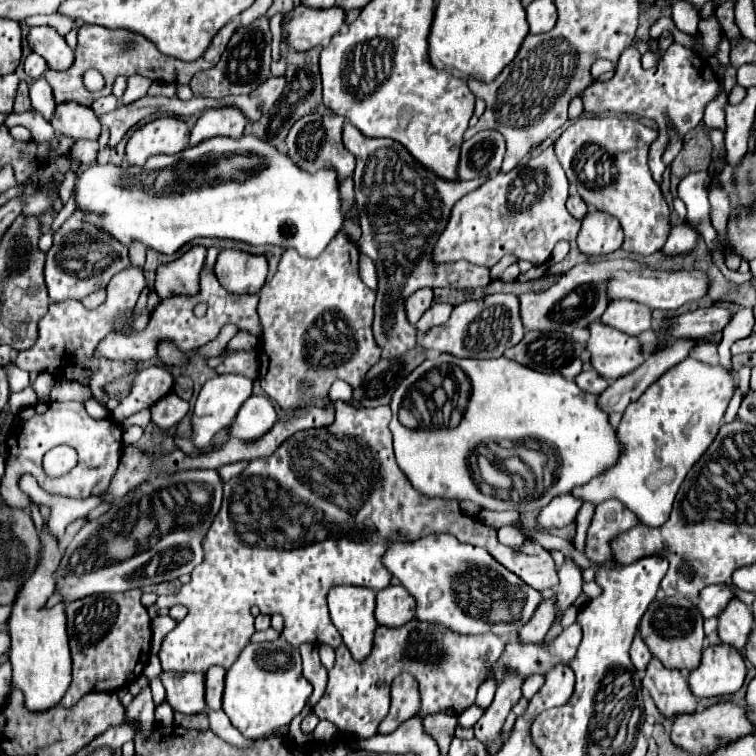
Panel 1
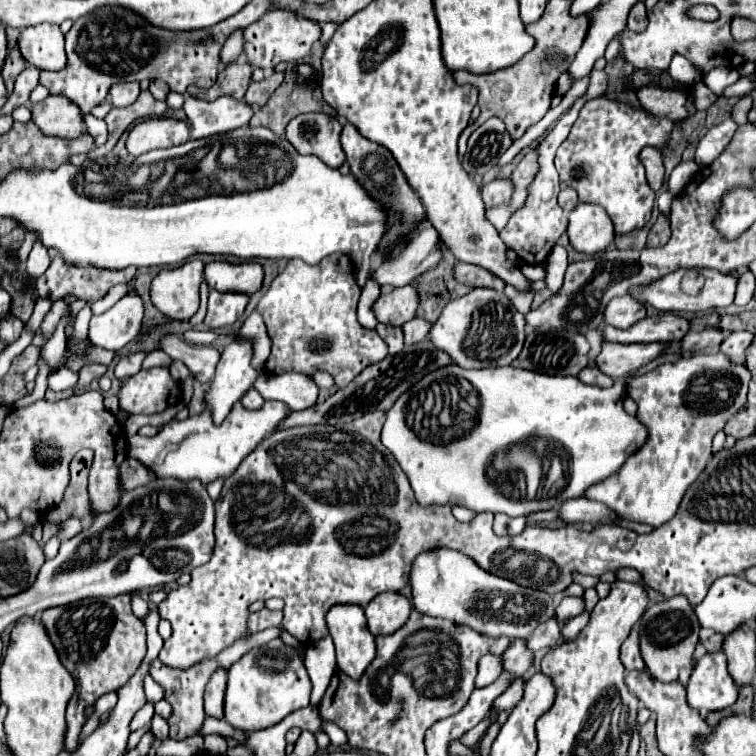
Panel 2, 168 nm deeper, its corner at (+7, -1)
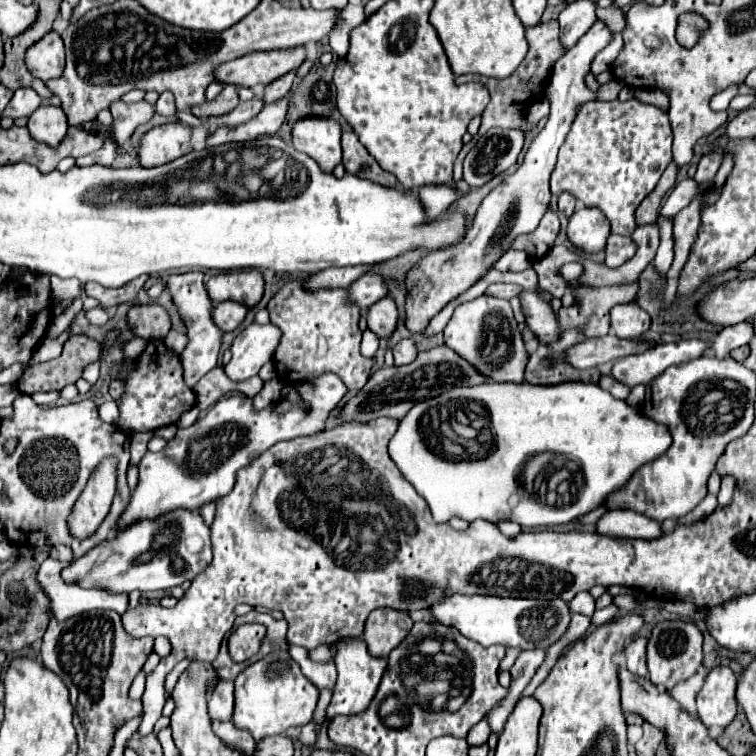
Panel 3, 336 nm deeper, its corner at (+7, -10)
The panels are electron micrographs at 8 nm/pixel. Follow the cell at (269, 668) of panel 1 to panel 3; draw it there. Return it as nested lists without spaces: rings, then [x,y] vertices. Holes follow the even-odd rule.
[[[272,651],[264,659],[248,665],[234,683],[236,703],[232,721],[238,729],[250,731],[256,741],[286,733],[290,727],[302,727],[312,721],[312,713],[318,703],[318,689],[304,677],[300,665],[288,655],[288,651]]]

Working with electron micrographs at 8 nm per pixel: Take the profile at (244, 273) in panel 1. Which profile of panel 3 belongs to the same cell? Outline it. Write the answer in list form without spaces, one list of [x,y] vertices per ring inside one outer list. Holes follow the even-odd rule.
[[[258,269],[220,273],[210,277],[206,291],[214,303],[238,301],[246,307],[256,307],[264,295],[264,279]]]

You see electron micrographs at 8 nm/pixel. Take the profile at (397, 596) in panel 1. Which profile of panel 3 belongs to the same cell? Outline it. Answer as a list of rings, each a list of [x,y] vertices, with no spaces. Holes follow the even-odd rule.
[[[386,607],[374,611],[370,619],[366,619],[362,639],[366,641],[370,655],[388,657],[388,653],[402,643],[410,629],[412,619],[408,617],[408,613]]]

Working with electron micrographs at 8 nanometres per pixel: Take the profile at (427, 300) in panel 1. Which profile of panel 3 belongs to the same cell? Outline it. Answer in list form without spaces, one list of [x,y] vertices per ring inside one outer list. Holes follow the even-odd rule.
[[[388,295],[378,303],[374,303],[368,309],[366,319],[368,319],[368,329],[372,329],[378,337],[390,337],[398,325],[398,307],[394,299]]]

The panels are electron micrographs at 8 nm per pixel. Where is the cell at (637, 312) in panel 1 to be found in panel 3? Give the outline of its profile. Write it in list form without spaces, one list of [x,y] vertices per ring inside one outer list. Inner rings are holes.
[[[636,303],[614,305],[610,309],[610,333],[620,339],[636,339],[650,329],[650,315]]]

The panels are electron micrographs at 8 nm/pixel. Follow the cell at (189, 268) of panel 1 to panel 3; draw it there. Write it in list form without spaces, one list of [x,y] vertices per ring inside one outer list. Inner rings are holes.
[[[188,271],[188,273],[168,275],[168,279],[166,279],[166,287],[168,287],[170,295],[172,295],[174,305],[178,307],[178,313],[180,313],[180,317],[182,317],[186,329],[188,329],[188,337],[190,337],[188,347],[180,355],[182,369],[184,369],[184,383],[190,389],[198,383],[198,379],[206,371],[210,371],[212,367],[218,365],[218,349],[220,349],[220,343],[222,343],[222,331],[210,319],[212,301],[210,301],[210,297],[206,293],[202,277],[204,277],[202,271]]]

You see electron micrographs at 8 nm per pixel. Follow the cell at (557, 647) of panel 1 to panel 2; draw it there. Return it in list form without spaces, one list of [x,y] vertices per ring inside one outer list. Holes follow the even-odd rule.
[[[582,612],[580,616],[574,616],[570,622],[566,622],[562,626],[564,640],[574,640],[578,636],[578,632],[588,624],[588,620],[590,620],[590,612]]]

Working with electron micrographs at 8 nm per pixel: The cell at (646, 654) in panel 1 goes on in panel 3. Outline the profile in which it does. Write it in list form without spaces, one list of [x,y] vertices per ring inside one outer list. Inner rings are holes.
[[[636,637],[636,639],[628,641],[626,647],[624,647],[624,653],[626,653],[628,671],[638,675],[638,677],[646,677],[648,675],[648,669],[646,669],[646,639]]]

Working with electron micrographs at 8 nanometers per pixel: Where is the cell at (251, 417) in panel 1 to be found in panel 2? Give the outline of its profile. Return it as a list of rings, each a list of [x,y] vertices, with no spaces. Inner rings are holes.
[[[250,388],[244,396],[242,396],[242,400],[240,400],[246,408],[250,408],[250,410],[258,410],[260,406],[262,406],[262,402],[264,402],[264,398],[260,396],[260,392],[258,390],[254,390],[254,388]]]

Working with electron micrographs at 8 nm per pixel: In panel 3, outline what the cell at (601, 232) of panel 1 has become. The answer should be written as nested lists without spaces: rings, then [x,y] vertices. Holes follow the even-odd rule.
[[[580,207],[568,223],[568,239],[584,253],[604,251],[610,237],[610,223],[596,207]]]

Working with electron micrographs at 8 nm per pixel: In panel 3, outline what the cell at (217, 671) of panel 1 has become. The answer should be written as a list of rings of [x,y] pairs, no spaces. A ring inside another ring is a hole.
[[[218,681],[208,697],[208,715],[212,721],[230,721],[234,709],[234,681]]]

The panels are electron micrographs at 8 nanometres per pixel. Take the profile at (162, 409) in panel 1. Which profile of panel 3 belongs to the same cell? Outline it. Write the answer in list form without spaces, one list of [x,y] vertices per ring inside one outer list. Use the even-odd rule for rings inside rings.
[[[194,406],[180,417],[177,423],[177,427],[187,428],[190,425],[194,424],[199,417],[199,413],[200,410],[198,409],[198,407]]]

